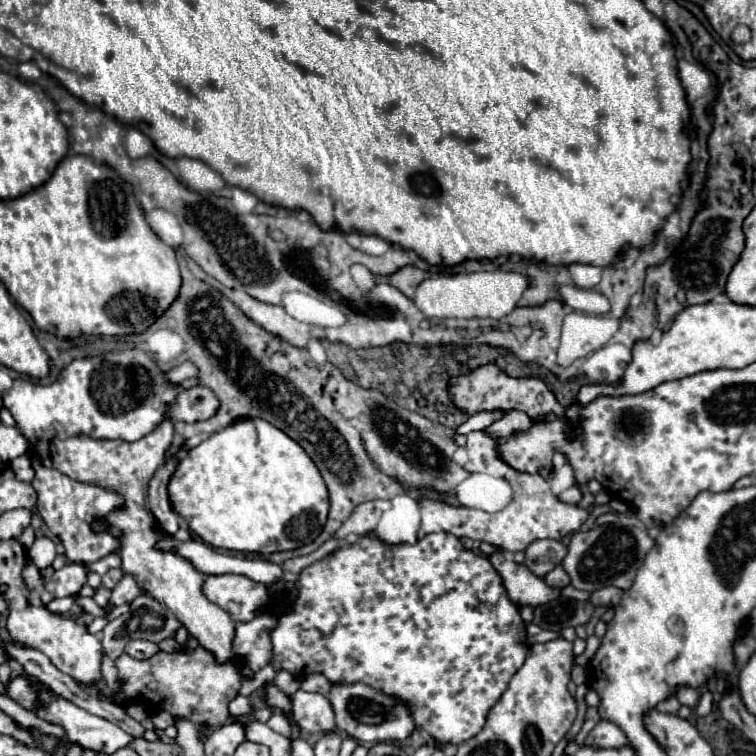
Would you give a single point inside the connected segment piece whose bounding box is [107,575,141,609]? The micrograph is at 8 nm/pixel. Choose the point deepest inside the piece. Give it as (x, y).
(127, 589)

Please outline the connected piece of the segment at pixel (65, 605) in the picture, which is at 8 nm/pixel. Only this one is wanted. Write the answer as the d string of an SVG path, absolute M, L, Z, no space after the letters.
M63 597L63 599L53 599L47 605L47 609L53 611L53 613L67 613L71 605L73 605L73 597Z

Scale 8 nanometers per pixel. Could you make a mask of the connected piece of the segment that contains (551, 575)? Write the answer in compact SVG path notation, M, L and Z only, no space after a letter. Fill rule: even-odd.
M557 565L553 571L549 571L543 579L545 579L545 583L549 583L549 587L557 587L557 589L569 585L569 575L563 571L561 565Z

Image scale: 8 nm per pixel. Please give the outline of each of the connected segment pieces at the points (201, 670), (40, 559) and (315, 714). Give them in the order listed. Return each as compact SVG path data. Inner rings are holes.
M201 645L193 651L159 651L149 659L133 659L127 653L121 653L115 659L119 671L121 687L119 693L109 697L113 703L141 703L155 711L169 711L175 719L185 719L203 727L221 727L229 719L227 705L239 695L239 689L245 681L241 665L237 659L227 663L217 663L213 653L205 651Z
M37 535L35 543L33 543L31 549L29 549L31 561L33 561L39 569L45 569L45 567L51 567L55 555L57 555L57 553L55 553L55 543L53 543L49 537L45 537L45 535Z
M299 689L291 695L293 719L301 731L327 733L335 731L335 715L331 703L321 693L307 693Z

